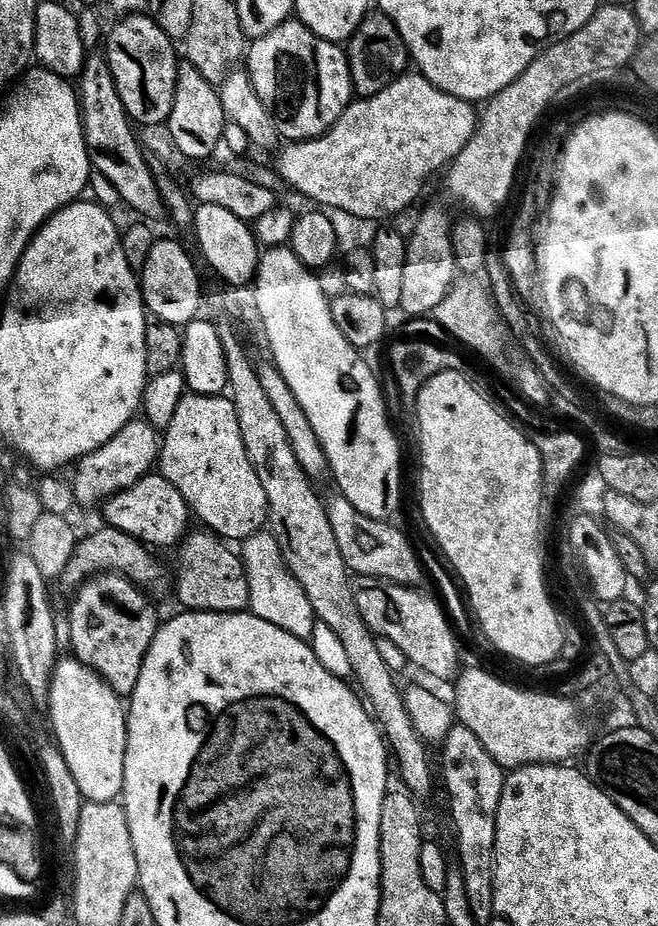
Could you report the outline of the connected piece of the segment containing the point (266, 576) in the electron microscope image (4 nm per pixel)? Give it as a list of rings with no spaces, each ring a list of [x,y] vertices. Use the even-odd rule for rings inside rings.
[[[261,530],[243,541],[244,566],[246,568],[246,582],[248,584],[248,610],[252,615],[286,630],[287,633],[298,637],[299,640],[312,638],[314,628],[318,626],[316,614],[310,604],[306,592],[299,581],[287,568],[280,546],[267,530]]]

